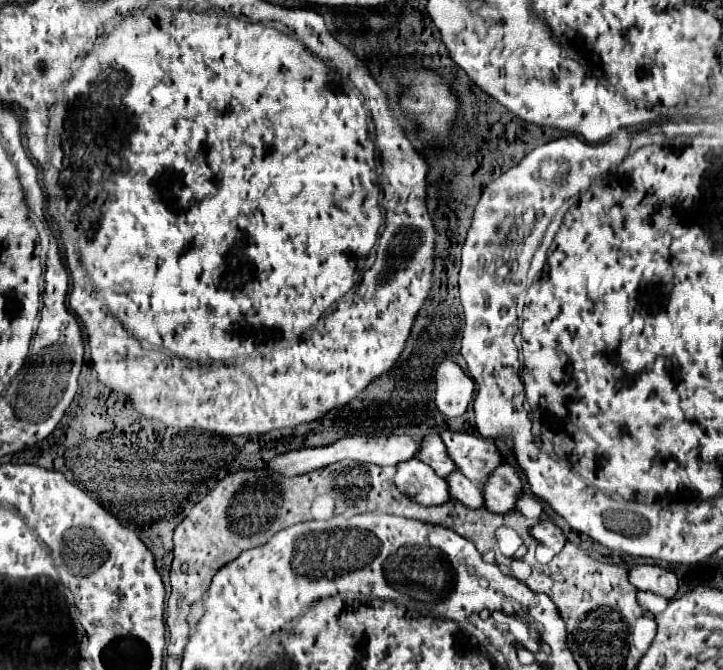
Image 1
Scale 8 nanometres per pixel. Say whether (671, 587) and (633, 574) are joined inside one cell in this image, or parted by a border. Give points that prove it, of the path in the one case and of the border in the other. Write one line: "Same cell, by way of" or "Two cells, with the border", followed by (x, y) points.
Same cell, by way of (661, 589)

